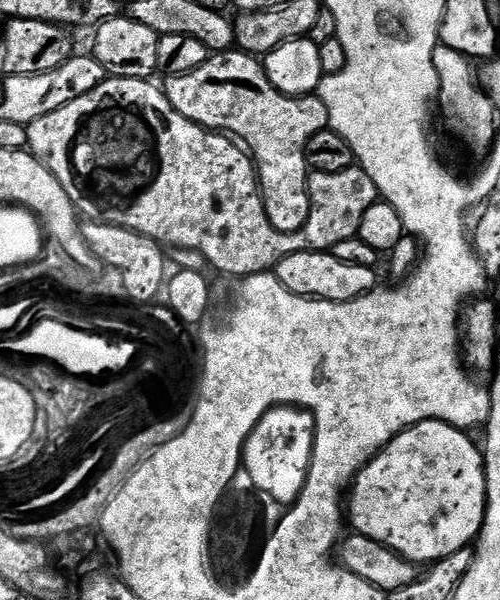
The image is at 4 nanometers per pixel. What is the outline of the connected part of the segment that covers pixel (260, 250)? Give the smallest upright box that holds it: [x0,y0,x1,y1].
[28,76,379,279]

